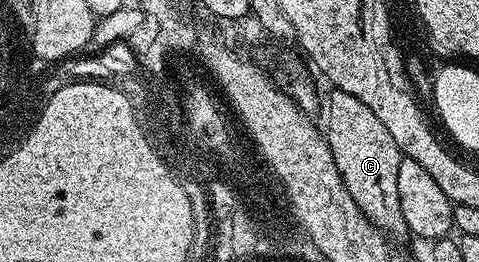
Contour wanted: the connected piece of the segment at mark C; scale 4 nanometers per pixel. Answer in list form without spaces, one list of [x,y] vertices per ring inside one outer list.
[[[338,90],[330,93],[323,135],[335,158],[335,166],[339,166],[347,194],[355,198],[355,206],[363,210],[365,217],[379,232],[404,233],[403,210],[399,210],[399,162],[403,158],[399,146],[395,146],[383,122],[379,122],[375,113],[368,106],[363,106],[359,98]]]

